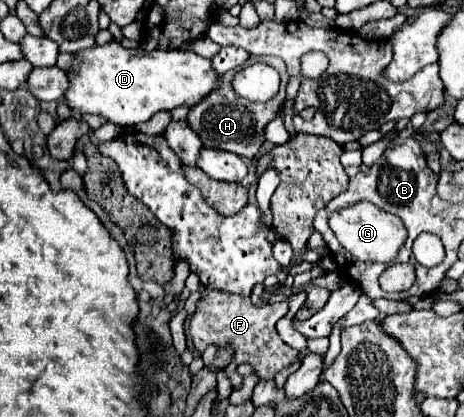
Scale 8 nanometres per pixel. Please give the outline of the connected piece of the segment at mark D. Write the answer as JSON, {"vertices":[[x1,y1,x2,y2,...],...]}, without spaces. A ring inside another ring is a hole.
{"vertices":[[117,41,79,51,67,75,71,85,65,93,65,101,73,111,101,115,121,127,145,123,159,111,193,107,221,83,211,61,193,51,125,49]]}

